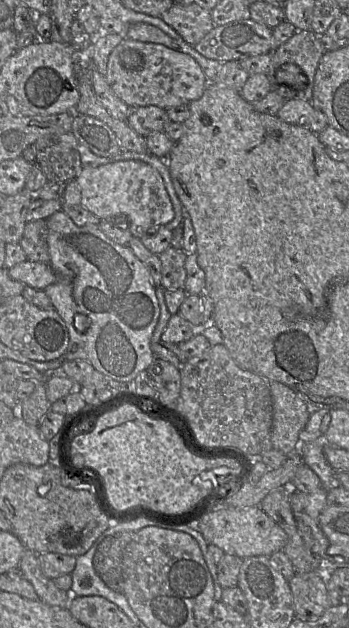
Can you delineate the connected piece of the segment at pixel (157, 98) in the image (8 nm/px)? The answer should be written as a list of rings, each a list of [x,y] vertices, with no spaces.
[[[124,39],[110,53],[107,70],[103,75],[113,93],[129,107],[157,106],[163,109],[188,106],[199,99],[209,81],[197,61],[189,55],[162,44]]]

